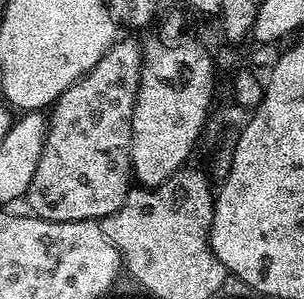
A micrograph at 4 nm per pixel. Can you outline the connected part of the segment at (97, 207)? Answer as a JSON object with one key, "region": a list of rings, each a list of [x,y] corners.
{"region":[[[115,41],[114,46],[93,66],[79,82],[73,82],[52,107],[48,131],[40,164],[36,164],[36,176],[28,188],[24,202],[35,218],[53,222],[76,220],[104,220],[122,207],[126,194],[132,189],[130,145],[132,144],[132,120],[134,105],[138,99],[138,86],[142,82],[144,50],[134,42]]]}

